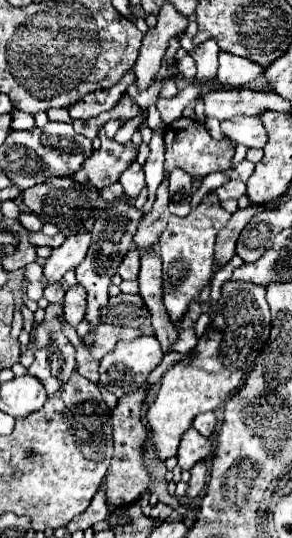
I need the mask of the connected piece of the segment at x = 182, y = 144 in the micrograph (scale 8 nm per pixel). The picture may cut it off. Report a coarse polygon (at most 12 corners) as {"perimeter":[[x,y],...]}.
{"perimeter":[[204,123],[166,125],[164,173],[192,181],[232,167],[234,143],[210,137]]}

